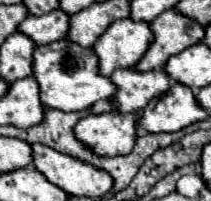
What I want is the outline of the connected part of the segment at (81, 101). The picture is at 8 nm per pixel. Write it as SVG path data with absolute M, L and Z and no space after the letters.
M58 40L46 46L36 46L32 56L32 76L40 88L40 100L48 108L62 112L88 110L98 100L108 100L114 94L110 78L98 74L98 58L92 48L82 48L68 40Z

